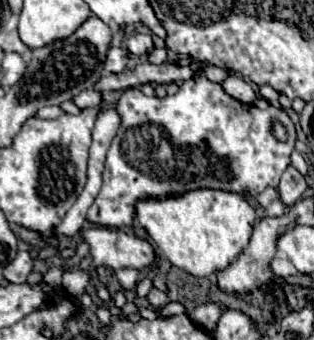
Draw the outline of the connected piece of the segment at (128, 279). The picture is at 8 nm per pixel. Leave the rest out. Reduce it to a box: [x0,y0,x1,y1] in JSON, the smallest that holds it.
[113,269,139,290]

